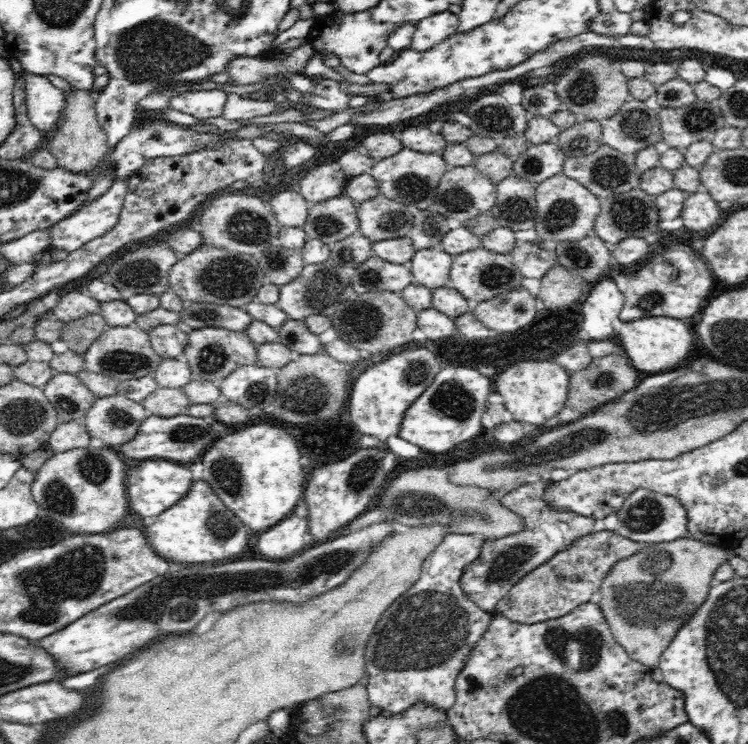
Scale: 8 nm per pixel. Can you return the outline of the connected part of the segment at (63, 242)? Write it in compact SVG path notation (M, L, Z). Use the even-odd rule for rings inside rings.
M129 178L115 180L112 186L109 186L106 192L102 196L98 196L94 202L80 207L75 213L48 227L47 231L51 238L50 249L72 252L89 243L92 239L97 239L104 235L105 232L111 231L112 227L119 221L124 198L126 198L126 194L129 191L128 186Z

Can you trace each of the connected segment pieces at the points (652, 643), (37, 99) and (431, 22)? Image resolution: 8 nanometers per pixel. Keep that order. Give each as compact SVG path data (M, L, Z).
M687 537L643 547L614 564L594 600L600 605L614 638L632 660L650 668L659 666L662 653L677 630L706 600L713 574L730 555L731 550Z
M24 73L27 116L43 136L50 135L65 107L64 90L54 87L45 75Z
M449 10L428 16L428 18L422 18L415 25L410 49L423 52L440 44L444 38L448 38L457 32L458 24L458 15Z

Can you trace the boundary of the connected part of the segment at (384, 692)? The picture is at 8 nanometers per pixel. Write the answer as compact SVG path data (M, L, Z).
M458 532L448 534L444 541L426 556L418 582L415 582L404 595L399 596L382 614L364 649L363 660L369 676L366 687L371 704L375 704L382 711L396 713L401 713L420 701L442 711L447 711L454 704L457 676L466 666L470 652L489 627L490 620L496 615L478 607L464 594L459 585L462 571L478 558L482 546L481 536Z

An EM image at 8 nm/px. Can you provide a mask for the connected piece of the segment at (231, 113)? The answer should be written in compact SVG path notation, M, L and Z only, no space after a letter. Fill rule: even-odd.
M226 93L228 98L222 110L222 118L226 120L246 121L254 116L272 114L277 108L275 102L262 96L242 96L236 93Z

